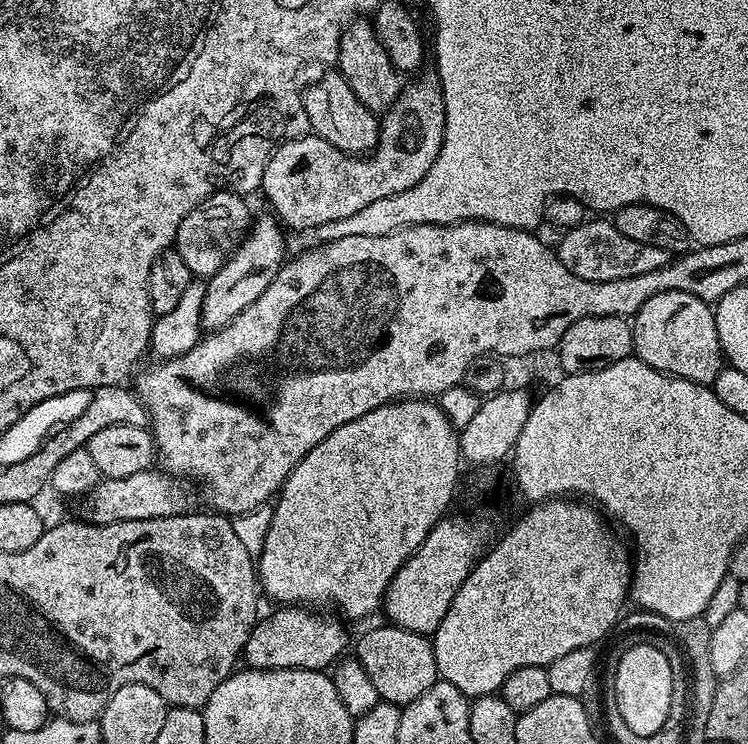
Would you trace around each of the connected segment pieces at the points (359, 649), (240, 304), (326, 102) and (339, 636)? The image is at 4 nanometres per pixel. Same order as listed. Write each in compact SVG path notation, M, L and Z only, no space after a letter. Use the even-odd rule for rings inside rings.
M372 628L356 644L355 659L360 661L370 682L374 682L379 699L385 704L403 706L426 694L438 679L432 641L405 628Z
M257 215L253 219L247 236L240 241L232 255L213 276L207 277L204 285L206 298L202 304L202 325L205 329L224 328L234 318L238 318L238 314L242 314L242 310L246 310L246 306L250 306L250 302L256 301L262 290L270 286L270 282L285 263L285 229L275 215L267 215Z
M328 70L307 89L303 89L304 109L309 129L322 137L330 146L338 146L338 150L349 152L352 156L362 156L373 151L379 142L381 121L377 113L372 112L362 102L358 102L358 94L350 90L346 78L339 71Z
M280 606L275 610L277 612L273 616L265 620L264 617L257 619L250 638L246 638L242 660L248 668L301 668L323 672L331 669L345 655L343 652L348 644L348 632L344 629L343 619L308 606Z

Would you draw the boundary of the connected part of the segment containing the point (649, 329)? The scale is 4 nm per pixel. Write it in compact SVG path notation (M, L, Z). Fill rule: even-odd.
M682 290L654 294L654 298L649 298L642 310L631 317L630 323L636 359L646 362L646 366L654 366L654 370L711 386L725 367L713 305L702 298L694 298L694 294L682 294Z

